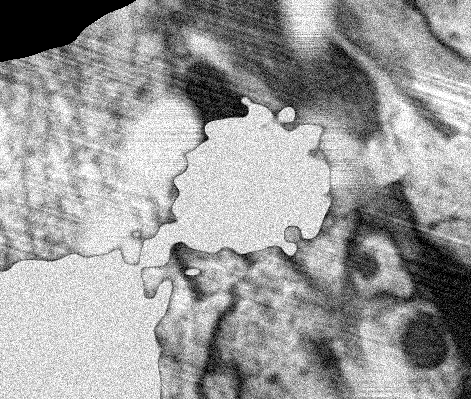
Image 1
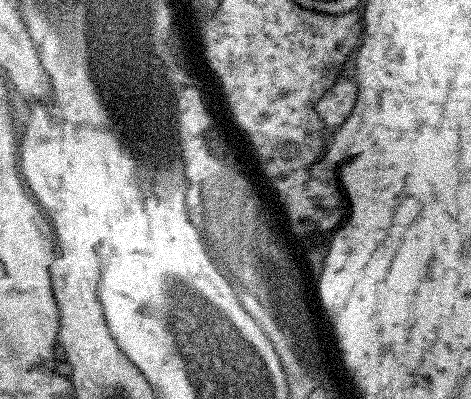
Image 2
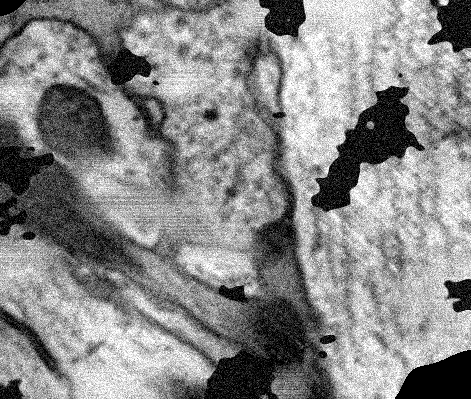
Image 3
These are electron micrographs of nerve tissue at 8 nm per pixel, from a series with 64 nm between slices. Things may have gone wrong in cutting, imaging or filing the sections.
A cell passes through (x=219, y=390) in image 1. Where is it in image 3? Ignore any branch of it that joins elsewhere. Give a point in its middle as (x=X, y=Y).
(x=264, y=83)

